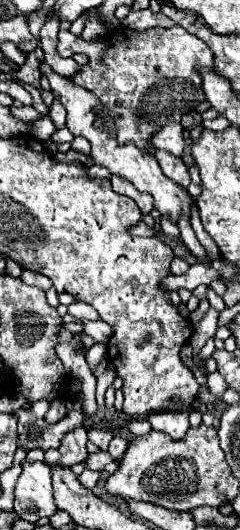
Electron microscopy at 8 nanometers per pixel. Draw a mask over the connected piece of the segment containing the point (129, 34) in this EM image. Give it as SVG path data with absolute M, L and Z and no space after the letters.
M181 26L173 28L147 28L143 32L119 28L115 30L113 42L103 38L95 42L95 52L88 56L89 61L85 66L79 66L77 74L71 78L73 84L83 86L85 90L93 92L103 110L107 110L109 118L113 118L117 140L119 144L135 144L143 152L151 152L151 136L163 128L163 124L169 124L169 120L179 122L185 114L193 112L201 102L205 102L205 92L201 88L201 72L199 68L211 68L213 66L213 52L209 46L189 34Z

